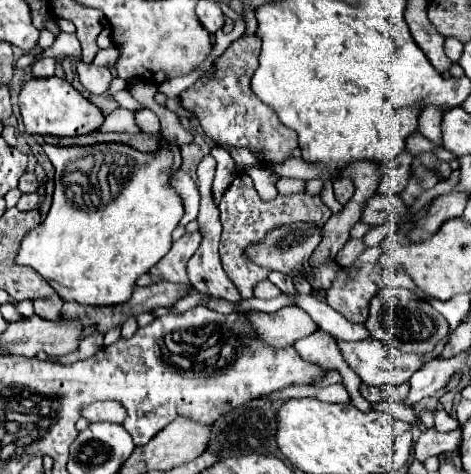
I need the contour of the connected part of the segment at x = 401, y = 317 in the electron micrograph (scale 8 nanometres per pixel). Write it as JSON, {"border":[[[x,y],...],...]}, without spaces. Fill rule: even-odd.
{"border":[[[383,288],[381,292],[377,292],[377,296],[371,300],[369,320],[365,322],[365,328],[371,338],[409,354],[431,352],[435,344],[449,332],[447,320],[437,310],[433,310],[427,302],[419,300],[413,292],[403,288]]]}

